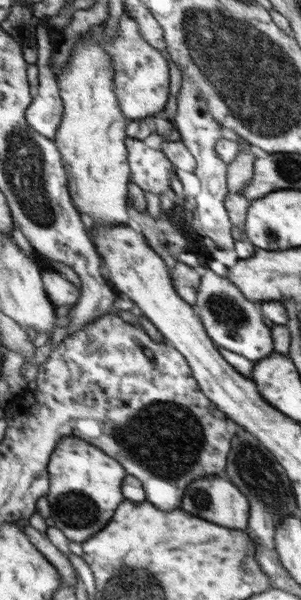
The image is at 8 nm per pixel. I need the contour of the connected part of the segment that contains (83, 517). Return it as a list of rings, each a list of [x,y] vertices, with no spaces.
[[[77,436],[62,439],[51,461],[51,492],[47,495],[52,508],[55,525],[69,538],[69,541],[86,541],[102,531],[112,519],[118,505],[124,501],[122,479],[126,477],[122,465],[108,457],[101,448]]]

